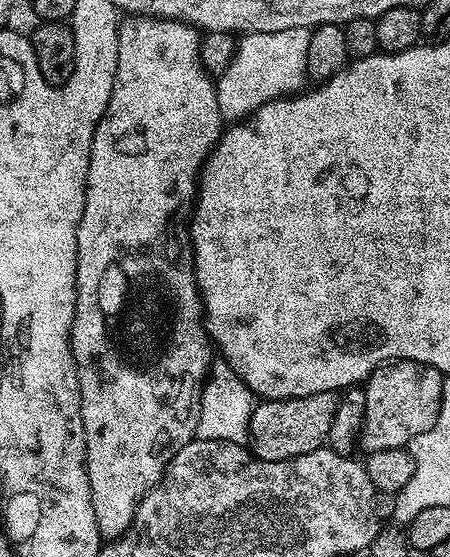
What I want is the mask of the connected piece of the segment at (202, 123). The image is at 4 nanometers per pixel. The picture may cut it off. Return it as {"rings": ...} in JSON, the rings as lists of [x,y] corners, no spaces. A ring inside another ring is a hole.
{"rings":[[[129,16],[120,23],[119,64],[115,72],[115,88],[105,114],[95,128],[91,144],[89,171],[85,185],[83,216],[77,229],[77,303],[73,327],[69,333],[69,346],[77,365],[77,379],[81,389],[81,415],[85,433],[85,471],[91,484],[91,504],[95,508],[95,520],[102,539],[120,537],[128,529],[137,505],[145,493],[165,475],[165,468],[174,456],[197,432],[197,417],[201,403],[201,387],[205,385],[211,365],[208,333],[203,332],[203,311],[201,291],[197,289],[197,273],[193,271],[193,247],[189,245],[188,221],[197,196],[197,183],[201,169],[209,159],[209,153],[216,148],[223,133],[223,117],[217,99],[214,79],[201,63],[201,34],[198,27],[172,18],[154,16]]]}

